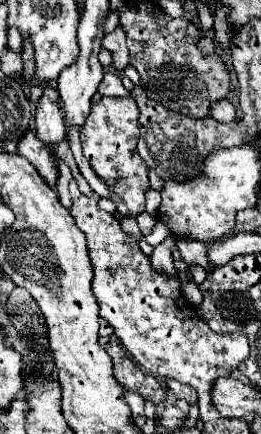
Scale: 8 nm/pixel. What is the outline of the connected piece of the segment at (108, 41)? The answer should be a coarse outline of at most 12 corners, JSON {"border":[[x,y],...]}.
{"border":[[116,27],[102,39],[102,47],[112,51],[114,69],[128,65],[126,31]]}

